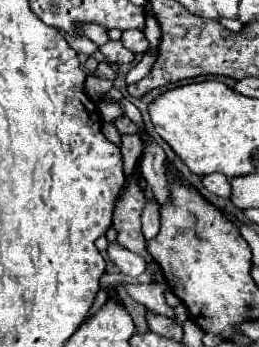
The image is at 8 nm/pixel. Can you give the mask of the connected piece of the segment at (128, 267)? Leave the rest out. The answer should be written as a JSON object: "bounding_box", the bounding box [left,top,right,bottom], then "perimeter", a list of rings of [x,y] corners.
{"bounding_box":[108,241,146,277],"perimeter":[[[118,241],[108,245],[108,257],[120,269],[120,273],[124,273],[124,275],[136,277],[136,275],[142,275],[146,271],[144,257],[140,257],[138,253],[122,247]]]}

